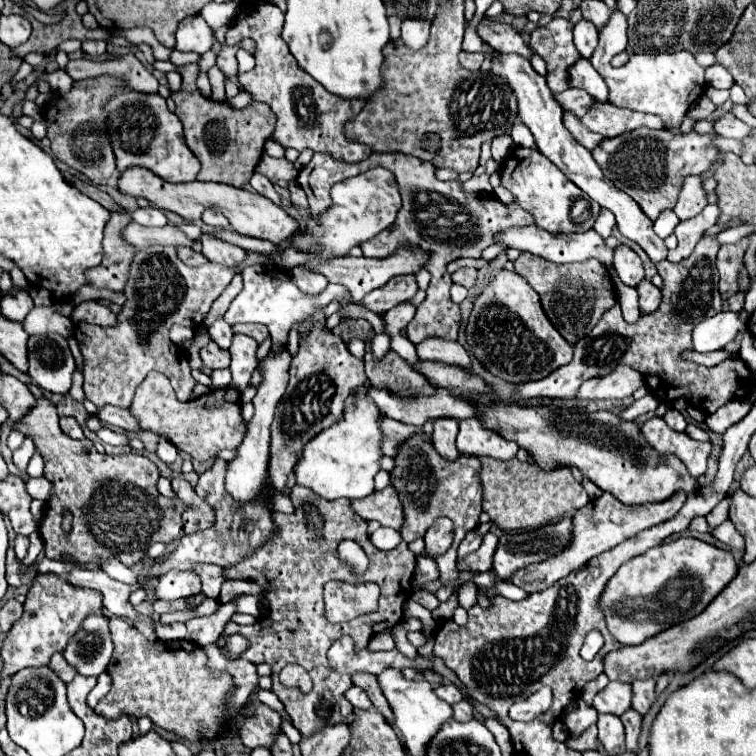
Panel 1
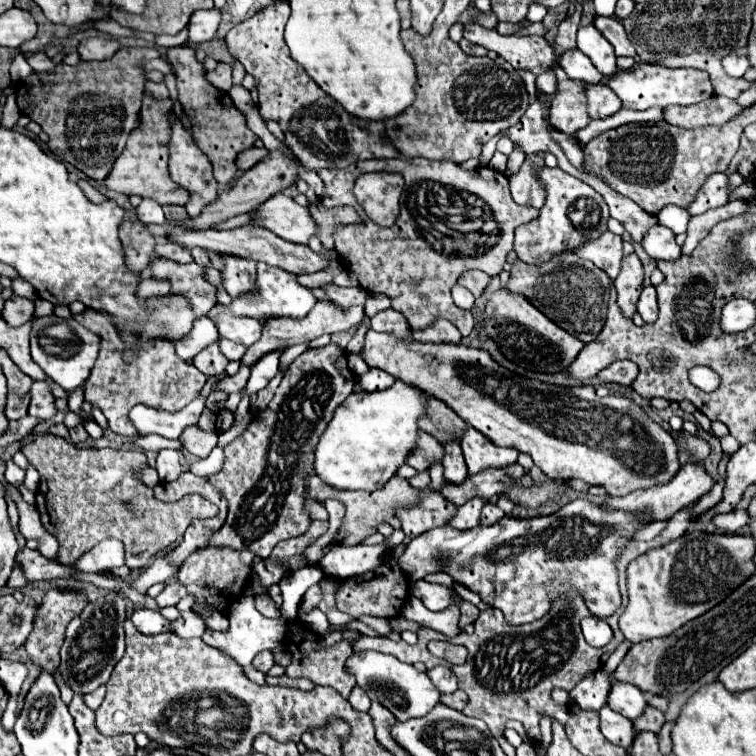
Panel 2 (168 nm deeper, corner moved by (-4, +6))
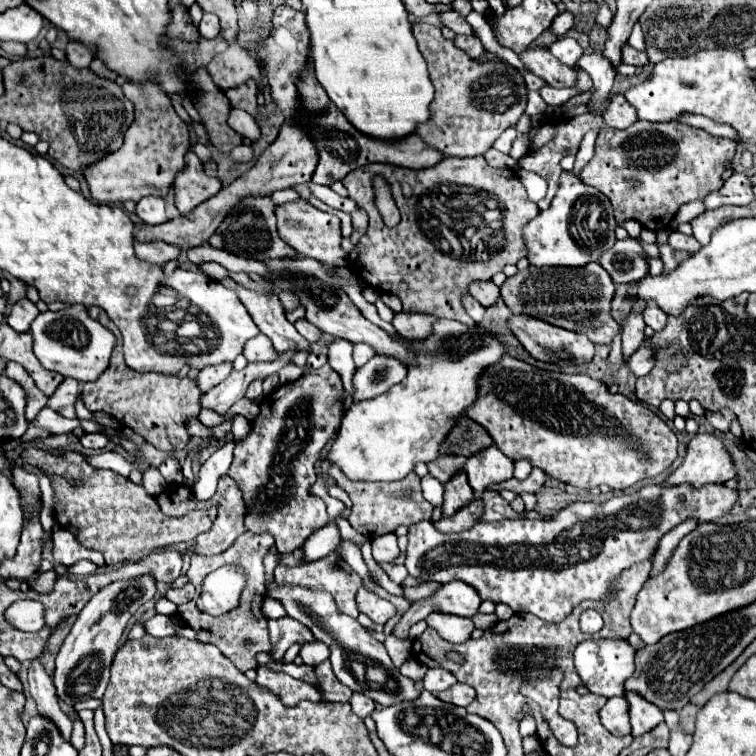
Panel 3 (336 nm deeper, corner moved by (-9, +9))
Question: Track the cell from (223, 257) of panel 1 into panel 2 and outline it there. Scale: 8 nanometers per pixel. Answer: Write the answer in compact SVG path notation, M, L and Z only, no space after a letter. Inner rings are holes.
M223 253L219 257L223 259L223 269L221 269L223 289L231 297L255 289L255 265L257 265L255 261L247 261L241 257L227 257Z

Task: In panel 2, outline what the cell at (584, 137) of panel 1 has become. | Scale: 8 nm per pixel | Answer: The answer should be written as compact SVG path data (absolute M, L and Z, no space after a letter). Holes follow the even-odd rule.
M559 65L555 67L557 75L557 93L551 99L551 125L565 133L577 133L587 127L591 117L587 115L587 99L585 99L585 83L569 79Z

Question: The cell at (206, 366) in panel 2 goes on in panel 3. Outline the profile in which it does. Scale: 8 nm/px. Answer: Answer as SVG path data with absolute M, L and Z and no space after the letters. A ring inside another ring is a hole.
M224 362L224 364L218 364L218 366L208 366L204 370L200 370L198 378L196 378L196 384L200 386L200 392L208 392L212 386L218 386L228 374L232 372L232 364Z

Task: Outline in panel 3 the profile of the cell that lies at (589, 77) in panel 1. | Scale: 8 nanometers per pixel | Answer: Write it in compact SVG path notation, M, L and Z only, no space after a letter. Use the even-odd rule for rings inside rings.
M560 38L548 50L550 50L552 56L556 56L560 62L564 62L564 64L568 64L572 68L576 64L576 60L582 56L582 48L578 46L578 42L574 38Z

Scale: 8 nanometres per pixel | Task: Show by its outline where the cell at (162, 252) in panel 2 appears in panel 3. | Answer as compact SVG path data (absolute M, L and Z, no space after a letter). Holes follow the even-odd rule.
M134 240L134 244L136 244L136 256L140 260L146 260L146 262L166 264L168 260L174 260L174 258L180 256L180 248L176 248L172 244L164 244L164 242L140 244L138 240Z

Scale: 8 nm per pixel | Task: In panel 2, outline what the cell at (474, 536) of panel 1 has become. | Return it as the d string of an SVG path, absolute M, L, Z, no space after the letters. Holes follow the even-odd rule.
M487 503L487 505L483 507L483 513L481 513L481 519L479 519L479 525L481 525L481 527L483 527L483 525L493 525L493 523L499 521L501 517L505 517L505 513L503 513L497 505Z

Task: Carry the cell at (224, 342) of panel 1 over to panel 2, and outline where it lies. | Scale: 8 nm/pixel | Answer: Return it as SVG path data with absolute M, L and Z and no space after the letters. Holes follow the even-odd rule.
M219 339L219 347L221 347L221 353L223 353L229 361L241 359L243 353L247 351L247 347L237 345L237 343L233 343L233 341L227 341L227 339Z

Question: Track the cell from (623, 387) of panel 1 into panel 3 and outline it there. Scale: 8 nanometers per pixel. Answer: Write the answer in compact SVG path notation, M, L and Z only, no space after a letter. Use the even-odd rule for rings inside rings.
M644 342L640 346L640 350L628 360L628 366L630 370L636 374L636 376L646 376L652 368L654 368L654 346L650 342Z

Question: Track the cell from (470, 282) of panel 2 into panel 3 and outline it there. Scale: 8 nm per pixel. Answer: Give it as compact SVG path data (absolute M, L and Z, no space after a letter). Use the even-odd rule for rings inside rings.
M474 282L470 286L470 294L482 304L482 306L494 306L500 298L500 288L494 282Z

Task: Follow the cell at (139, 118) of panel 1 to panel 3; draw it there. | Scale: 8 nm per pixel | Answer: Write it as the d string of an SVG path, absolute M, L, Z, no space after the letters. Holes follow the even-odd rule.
M186 154L186 166L176 174L174 200L180 214L192 212L204 200L216 196L222 184L218 178L208 178L196 154Z

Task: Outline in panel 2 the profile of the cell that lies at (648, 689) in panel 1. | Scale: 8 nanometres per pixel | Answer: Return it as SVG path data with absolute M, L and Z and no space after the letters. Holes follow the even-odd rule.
M647 705L647 709L643 711L643 717L637 717L633 721L633 727L635 727L635 733L637 731L653 731L657 733L663 725L663 713L659 709L655 709L653 705Z

